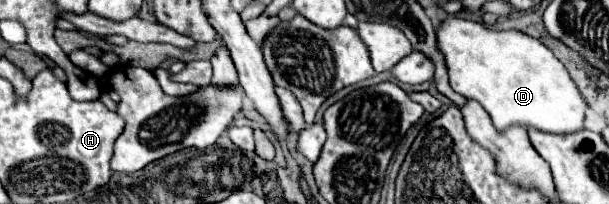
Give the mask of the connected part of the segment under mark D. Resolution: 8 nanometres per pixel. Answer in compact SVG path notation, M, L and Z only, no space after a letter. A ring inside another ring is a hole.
M449 17L437 27L437 47L443 53L451 87L467 99L477 99L491 115L493 125L499 131L507 129L509 125L531 125L547 133L575 133L583 129L587 103L575 89L567 69L541 41L521 31L493 31L477 21Z

